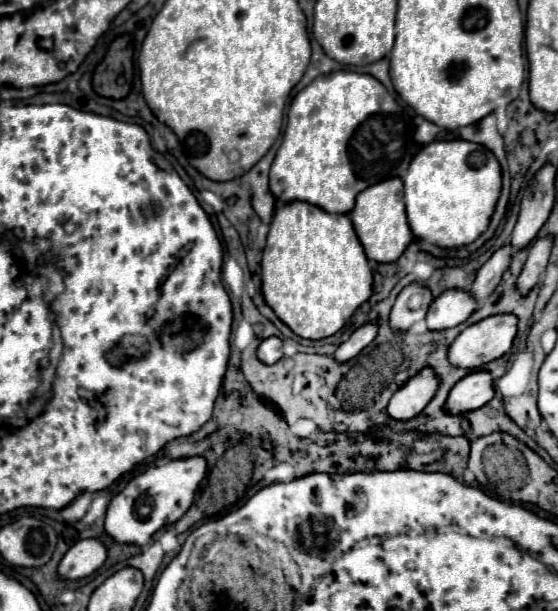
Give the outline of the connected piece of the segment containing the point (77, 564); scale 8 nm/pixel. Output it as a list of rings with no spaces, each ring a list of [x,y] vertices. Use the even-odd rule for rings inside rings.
[[[80,539],[76,541],[68,553],[62,557],[58,565],[58,575],[62,579],[84,579],[92,575],[106,561],[106,545],[100,539]]]

